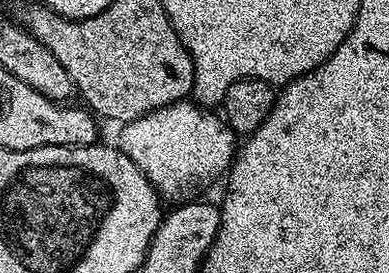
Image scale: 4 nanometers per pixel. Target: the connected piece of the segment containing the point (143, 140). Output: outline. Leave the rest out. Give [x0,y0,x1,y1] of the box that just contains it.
[119,100,236,198]

